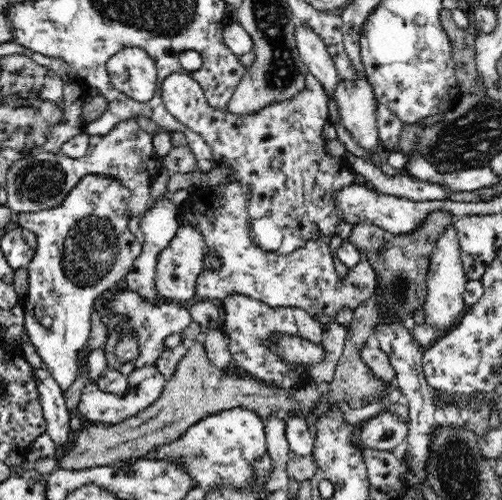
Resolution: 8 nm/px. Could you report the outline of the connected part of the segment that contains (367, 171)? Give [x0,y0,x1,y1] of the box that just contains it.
[344,151,450,201]

